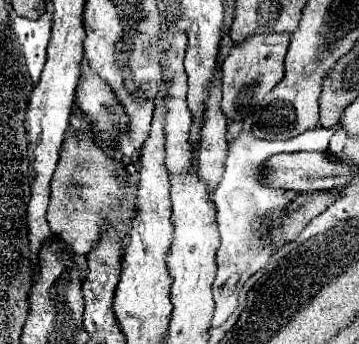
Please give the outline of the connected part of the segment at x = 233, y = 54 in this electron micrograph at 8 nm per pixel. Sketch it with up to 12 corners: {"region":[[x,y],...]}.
{"region":[[253,33],[223,61],[223,111],[243,119],[283,79],[289,33]]}

